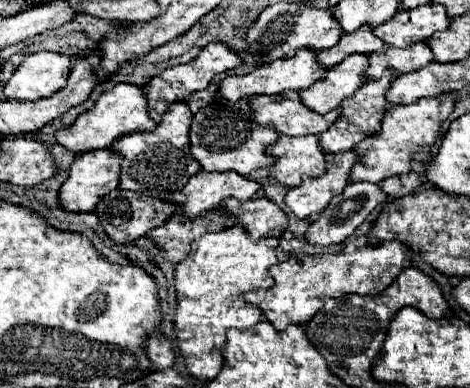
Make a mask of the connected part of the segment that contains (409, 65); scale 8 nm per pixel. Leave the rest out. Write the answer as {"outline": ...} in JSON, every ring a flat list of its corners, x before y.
{"outline":[[413,43,405,49,397,47,385,47,383,51,369,55,369,69,365,71,367,79,379,79,381,71,387,67,393,67,399,75,409,73,415,69,421,69,433,61,433,51,429,49,429,43]]}

